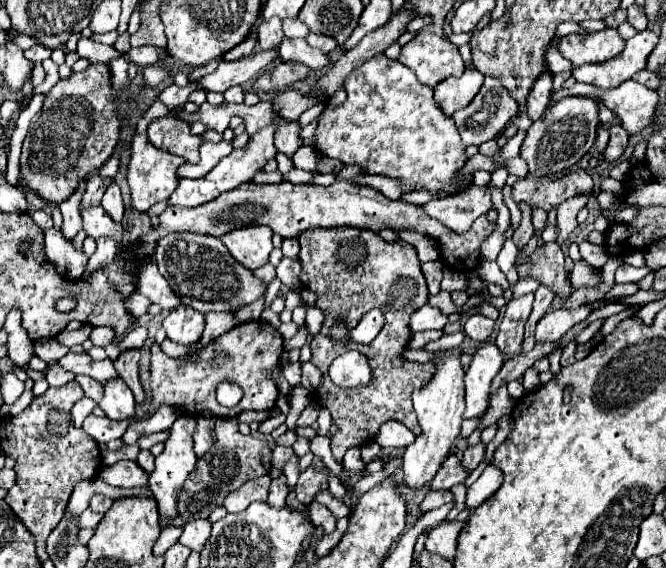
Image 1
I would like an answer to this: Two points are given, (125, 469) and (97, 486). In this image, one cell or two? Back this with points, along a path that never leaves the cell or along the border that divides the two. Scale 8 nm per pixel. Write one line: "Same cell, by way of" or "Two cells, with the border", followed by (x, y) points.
Two cells, with the border (99, 475), (101, 476), (101, 479), (104, 480), (104, 482), (107, 482), (109, 485), (121, 489), (149, 487)

